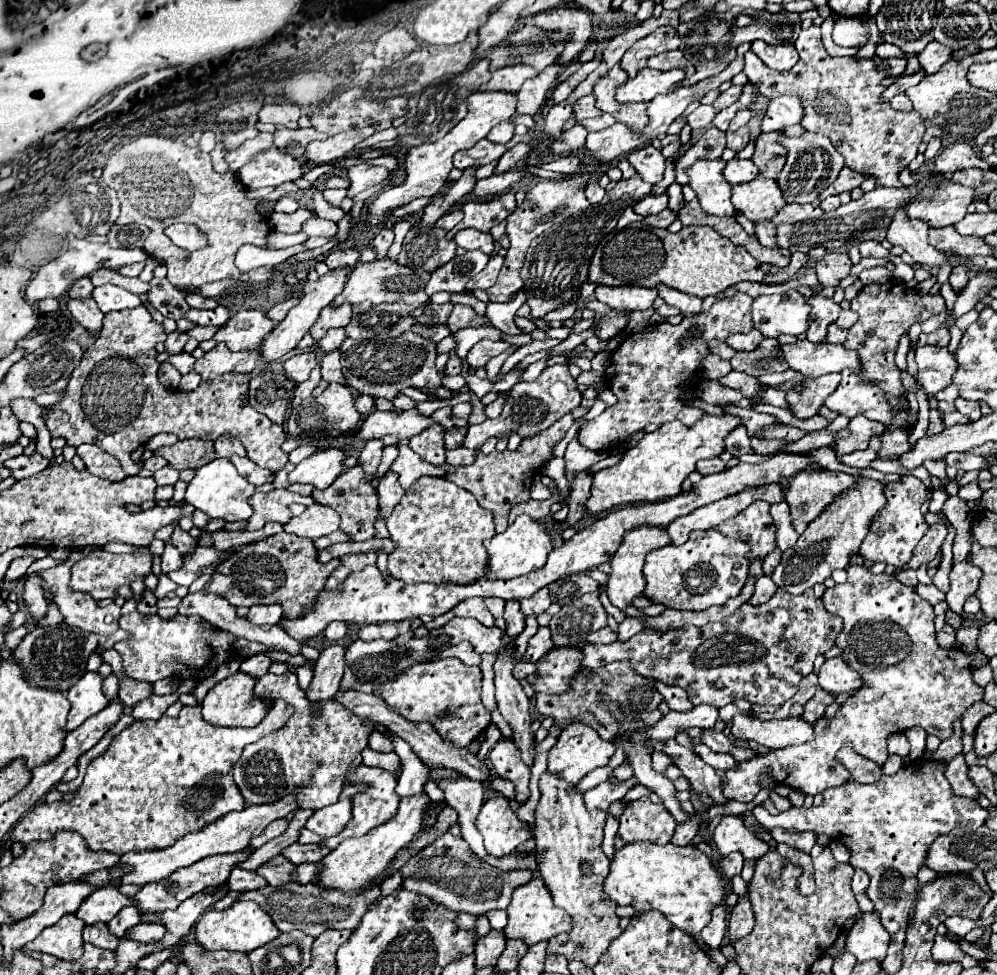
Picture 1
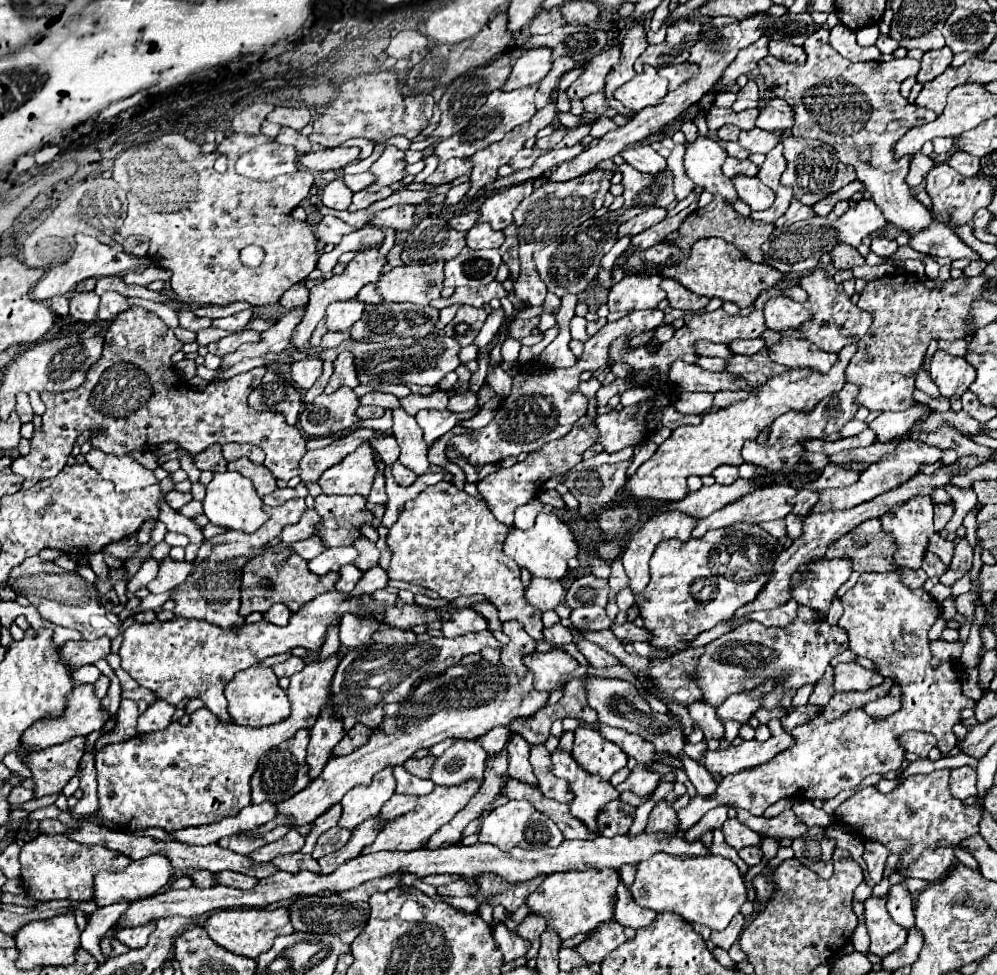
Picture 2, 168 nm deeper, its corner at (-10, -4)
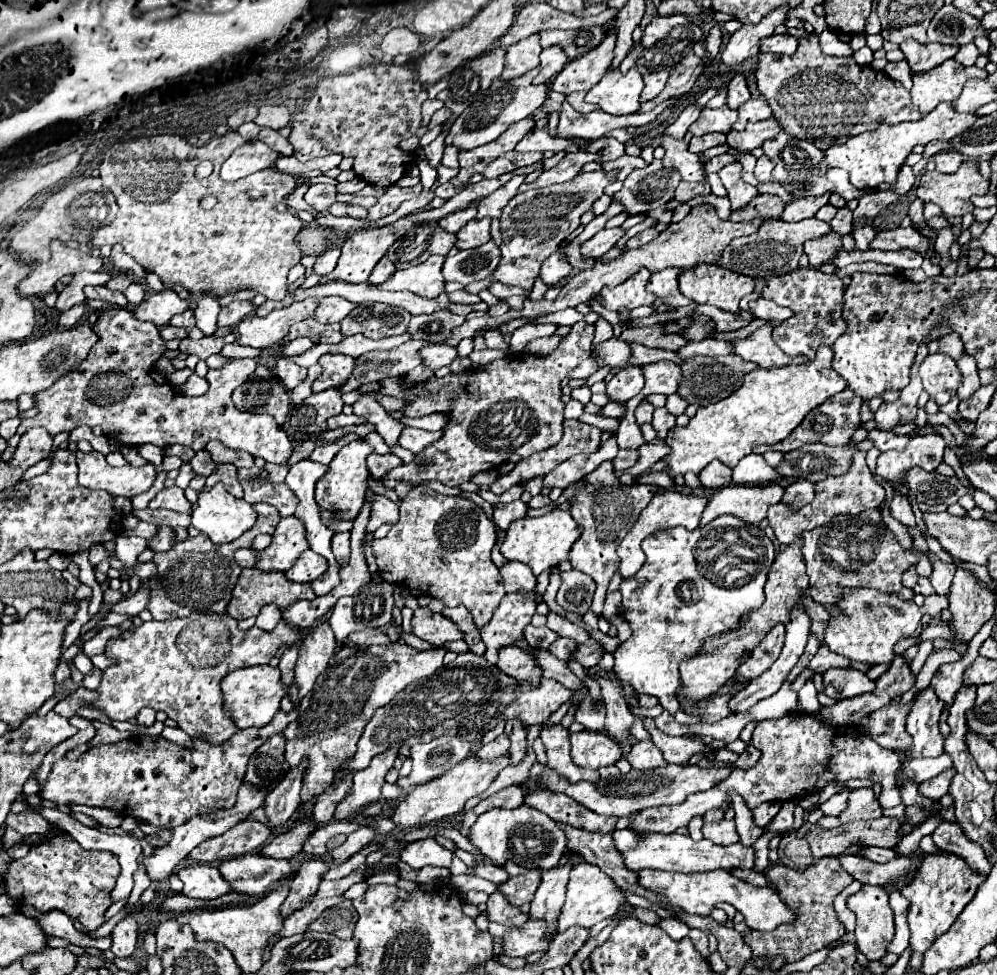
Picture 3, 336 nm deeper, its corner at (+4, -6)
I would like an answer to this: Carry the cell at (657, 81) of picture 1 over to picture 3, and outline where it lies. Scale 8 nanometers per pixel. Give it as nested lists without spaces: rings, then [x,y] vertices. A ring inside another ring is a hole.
[[[629,69],[625,75],[619,71],[607,71],[605,77],[587,93],[585,101],[595,103],[601,111],[611,115],[637,113],[641,107],[641,91],[645,83],[637,69]]]

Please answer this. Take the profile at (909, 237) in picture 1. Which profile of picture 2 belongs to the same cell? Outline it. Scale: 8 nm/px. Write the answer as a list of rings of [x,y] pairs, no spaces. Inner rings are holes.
[[[823,27],[807,37],[805,53],[807,61],[803,65],[791,65],[775,59],[773,55],[759,61],[759,71],[763,73],[771,93],[785,99],[795,113],[791,129],[793,135],[803,139],[819,139],[831,145],[841,155],[843,163],[853,165],[857,179],[873,195],[875,205],[889,223],[899,225],[909,235],[927,227],[933,219],[929,211],[911,195],[909,185],[905,183],[909,159],[895,161],[893,157],[895,141],[899,141],[911,127],[937,119],[933,111],[911,105],[899,91],[907,77],[919,73],[919,61],[903,57],[889,63],[851,63],[829,45],[829,29]],[[863,147],[871,147],[871,163],[857,161]]]

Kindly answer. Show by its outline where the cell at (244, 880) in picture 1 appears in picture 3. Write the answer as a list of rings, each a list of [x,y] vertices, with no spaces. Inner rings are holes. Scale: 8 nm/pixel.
[[[185,865],[177,871],[185,883],[183,893],[195,899],[215,899],[229,893],[229,881],[221,877],[221,871],[213,865]]]

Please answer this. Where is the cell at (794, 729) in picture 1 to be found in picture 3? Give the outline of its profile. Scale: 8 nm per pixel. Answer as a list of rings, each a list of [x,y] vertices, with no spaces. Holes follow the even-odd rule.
[[[747,745],[747,749],[739,755],[739,759],[733,765],[729,765],[729,767],[715,767],[715,765],[707,765],[707,767],[699,767],[699,765],[687,765],[687,767],[665,765],[665,767],[651,769],[651,771],[629,771],[627,775],[619,775],[619,777],[611,777],[611,779],[601,779],[597,785],[587,783],[587,781],[579,781],[579,783],[571,785],[569,781],[565,781],[563,777],[559,777],[555,771],[543,767],[541,763],[535,763],[531,767],[529,783],[533,785],[535,781],[541,781],[547,789],[561,791],[561,793],[573,797],[577,803],[589,807],[595,813],[613,815],[613,817],[625,817],[629,813],[635,813],[635,811],[641,811],[641,809],[647,809],[647,807],[683,803],[687,795],[711,789],[713,785],[717,785],[719,781],[723,781],[725,777],[729,777],[729,773],[733,769],[751,769],[759,761],[759,755],[761,755],[761,751],[757,747]]]

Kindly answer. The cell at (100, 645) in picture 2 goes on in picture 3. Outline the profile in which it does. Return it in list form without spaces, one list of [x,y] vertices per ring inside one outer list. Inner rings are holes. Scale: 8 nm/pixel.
[[[103,627],[91,641],[87,641],[83,645],[83,653],[87,657],[93,657],[93,655],[99,655],[105,651],[105,643],[111,639],[111,637],[117,637],[121,633],[119,627]]]

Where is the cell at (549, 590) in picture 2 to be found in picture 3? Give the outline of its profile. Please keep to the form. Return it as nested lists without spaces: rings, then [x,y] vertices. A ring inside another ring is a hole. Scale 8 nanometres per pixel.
[[[509,561],[501,569],[501,577],[505,581],[505,591],[507,593],[533,593],[537,585],[537,577],[525,563]]]

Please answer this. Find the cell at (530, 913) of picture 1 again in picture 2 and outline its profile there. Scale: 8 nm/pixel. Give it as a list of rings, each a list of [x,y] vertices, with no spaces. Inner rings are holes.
[[[585,867],[583,871],[565,871],[545,877],[535,893],[529,895],[527,905],[533,913],[539,913],[547,919],[547,927],[555,927],[561,939],[571,939],[577,933],[587,933],[609,921],[615,913],[615,895],[619,885],[619,871],[603,867]]]

